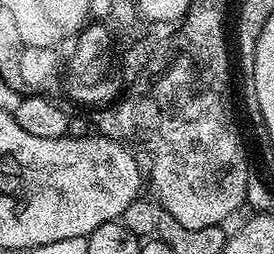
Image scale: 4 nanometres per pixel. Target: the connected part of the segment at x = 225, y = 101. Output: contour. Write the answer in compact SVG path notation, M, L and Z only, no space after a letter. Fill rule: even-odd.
M207 18L193 20L191 26L191 20L180 19L175 29L174 46L170 51L168 64L163 68L167 76L151 92L151 102L149 96L129 98L127 93L123 108L115 108L115 112L105 112L105 115L99 116L99 129L115 132L117 124L125 134L131 128L139 126L147 130L151 138L149 152L138 152L135 156L139 173L143 175L146 187L151 187L150 195L157 201L158 207L173 214L173 218L177 218L181 226L189 226L189 230L226 225L226 220L242 204L248 203L247 183L253 174L253 168L247 165L247 148L243 145L243 136L239 133L239 124L231 109L231 64L233 68L232 57L227 51L226 25L219 20Z

